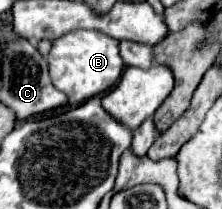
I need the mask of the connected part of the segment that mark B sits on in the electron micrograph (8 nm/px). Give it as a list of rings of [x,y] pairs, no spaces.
[[[78,29],[76,33],[68,33],[52,41],[48,63],[54,87],[68,95],[70,105],[78,105],[82,101],[88,101],[90,97],[110,91],[124,71],[118,41],[100,31],[88,31],[88,29]]]

